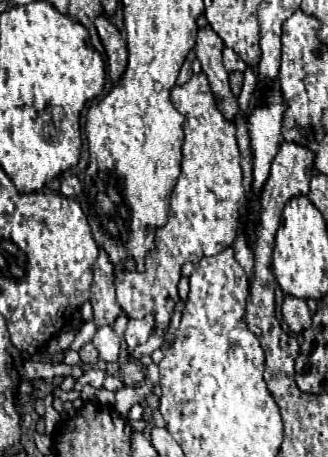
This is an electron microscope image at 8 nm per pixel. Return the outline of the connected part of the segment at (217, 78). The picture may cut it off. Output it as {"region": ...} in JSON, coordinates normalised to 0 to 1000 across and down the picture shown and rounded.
{"region":[[[640,57],[604,61],[598,101],[591,101],[598,127],[616,136],[616,153],[628,158],[652,210],[665,214],[665,236],[683,245],[695,263],[713,263],[726,245],[726,228],[695,188],[695,158],[677,140],[677,109],[683,109],[683,92]]]}

